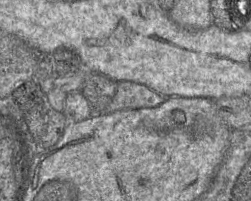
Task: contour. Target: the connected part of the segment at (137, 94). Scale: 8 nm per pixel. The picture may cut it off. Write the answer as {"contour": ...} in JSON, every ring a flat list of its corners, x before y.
{"contour":[[117,82,116,93,112,101,103,112,93,111,93,114,105,114,108,112,153,108,162,104,166,97,153,89,136,82]]}

